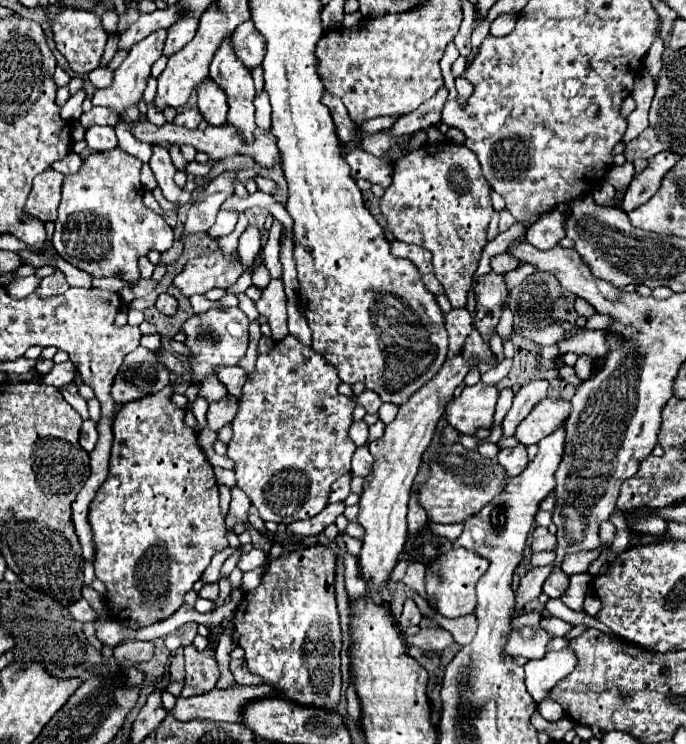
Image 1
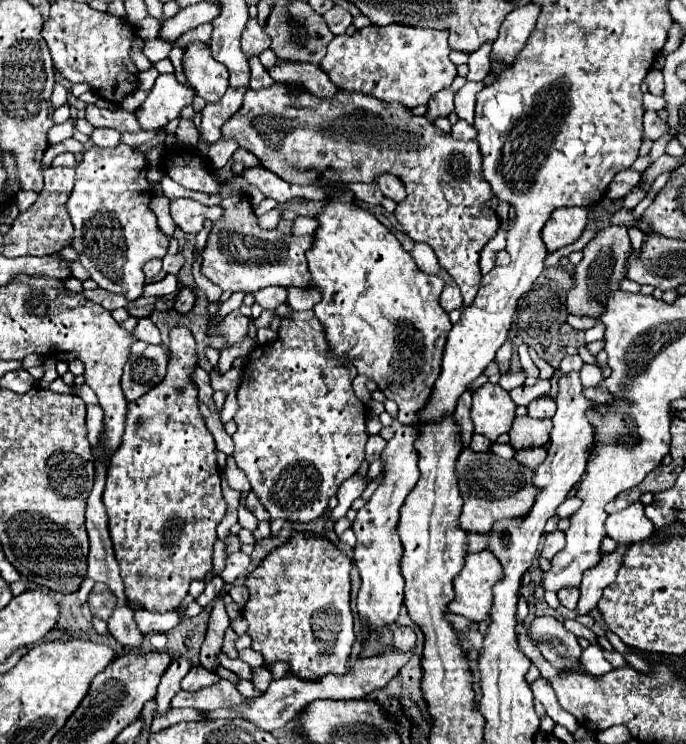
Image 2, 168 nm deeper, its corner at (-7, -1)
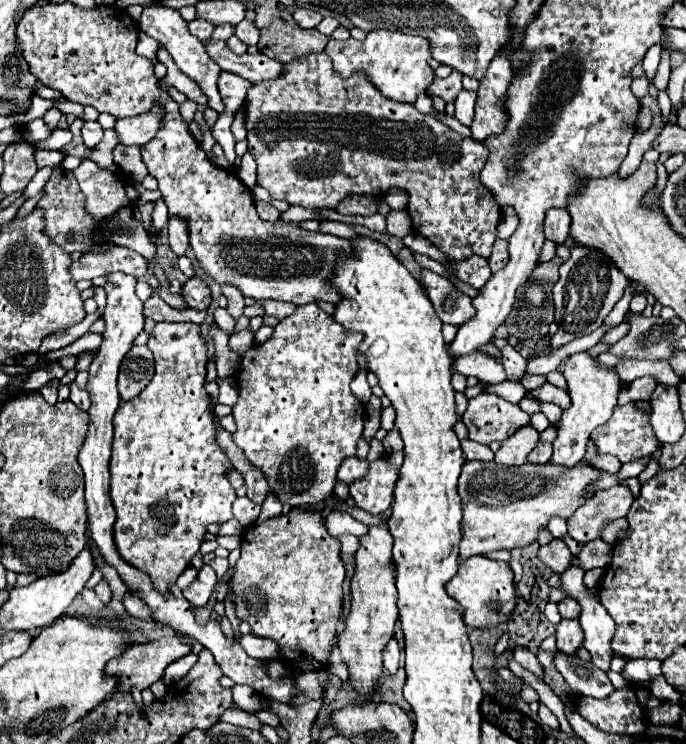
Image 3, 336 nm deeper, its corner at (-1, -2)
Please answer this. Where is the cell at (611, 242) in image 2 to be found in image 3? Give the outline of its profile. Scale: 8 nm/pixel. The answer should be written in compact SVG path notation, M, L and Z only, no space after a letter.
M585 246L571 248L571 258L561 264L559 274L561 274L561 278L553 286L555 324L559 326L559 330L551 336L553 350L599 328L603 324L605 316L621 300L621 296L627 288L627 280L617 270L617 266L611 264L611 260L607 260L607 256L603 256L601 252L597 252L593 248L585 248Z

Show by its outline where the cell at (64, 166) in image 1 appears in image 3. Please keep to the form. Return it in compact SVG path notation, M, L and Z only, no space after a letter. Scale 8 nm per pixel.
M35 150L35 162L37 168L45 168L45 166L57 166L63 160L61 152L49 152L49 150Z

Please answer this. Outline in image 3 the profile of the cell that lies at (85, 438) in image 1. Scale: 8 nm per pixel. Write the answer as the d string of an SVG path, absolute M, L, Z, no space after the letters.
M73 382L69 388L71 388L71 398L69 398L69 400L71 400L75 406L79 406L81 410L89 410L91 400L89 400L87 388L79 388L75 382Z

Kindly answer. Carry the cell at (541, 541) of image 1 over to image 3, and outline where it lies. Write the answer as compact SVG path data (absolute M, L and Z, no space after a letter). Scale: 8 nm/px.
M553 540L547 546L539 548L539 558L555 572L561 574L565 568L569 568L569 562L573 560L573 554L569 552L567 544L563 540Z

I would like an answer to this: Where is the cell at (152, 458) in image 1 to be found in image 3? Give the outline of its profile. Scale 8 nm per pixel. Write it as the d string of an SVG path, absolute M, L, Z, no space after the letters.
M159 322L155 324L155 328L151 330L151 338L147 342L149 350L155 356L155 376L151 378L151 382L147 384L147 388L135 396L129 402L123 402L119 406L119 410L115 412L113 418L113 426L115 426L115 438L113 438L113 454L111 454L111 464L109 464L109 472L111 472L111 500L113 506L117 510L117 522L115 522L115 544L119 554L135 568L147 572L153 580L153 584L157 586L159 592L167 592L169 584L175 582L179 578L179 574L191 564L191 558L199 552L199 546L203 544L203 536L207 532L209 524L225 524L227 520L233 518L231 514L231 504L237 498L233 486L227 480L229 470L233 470L233 464L229 462L229 458L225 456L225 452L219 448L217 444L217 426L213 422L213 402L211 396L205 392L205 366L207 366L207 344L201 336L201 330L197 324L169 324L169 322Z

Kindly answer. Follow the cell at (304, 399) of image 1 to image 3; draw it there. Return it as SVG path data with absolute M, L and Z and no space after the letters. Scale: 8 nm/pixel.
M305 304L305 306L297 306L295 314L289 318L283 318L277 326L273 336L265 342L265 344L253 344L245 356L241 358L241 368L239 368L239 380L237 380L237 388L239 388L239 402L233 408L233 418L237 424L237 432L233 434L235 444L245 452L245 456L249 458L249 462L257 468L261 468L269 480L269 490L275 492L275 496L281 500L283 506L287 508L301 508L301 506L315 506L323 500L327 500L335 488L335 478L337 478L337 468L339 464L347 458L347 456L355 456L357 450L357 440L363 434L363 414L365 414L365 406L353 396L353 392L349 390L349 382L353 380L353 376L357 374L359 366L355 360L357 354L357 346L363 340L361 334L357 332L349 332L345 330L339 322L333 320L333 316L325 314L317 304Z

